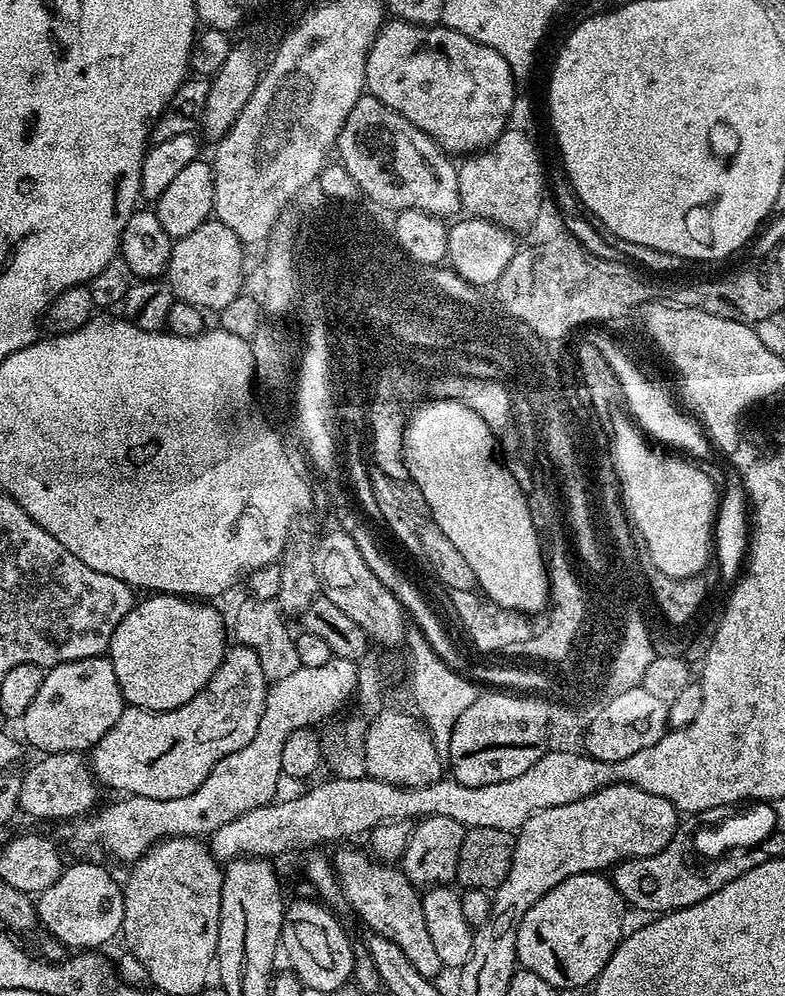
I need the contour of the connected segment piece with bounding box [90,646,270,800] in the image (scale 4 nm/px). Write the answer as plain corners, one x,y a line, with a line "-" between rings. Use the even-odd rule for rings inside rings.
233,646
229,647
224,653
224,660
218,666
218,670
210,678
210,682
198,694
194,694
194,698
190,698
190,702
186,702
182,706
178,706
174,710
166,710
165,712
151,712
145,708
125,707
124,713
118,718
118,722
114,722
114,726
110,730
106,730
106,734
102,734
102,738
98,743
90,749
90,767
93,776
101,785
104,784
114,791
120,792
116,794
127,794
130,796
141,796
142,798
158,798
159,800
169,800
170,798
186,798
186,794
194,794
194,790
198,790
198,786
202,786
202,782
206,782
206,778
210,774
210,770
214,770
214,766
222,758
226,758
226,754
234,754
234,750
242,750
242,746
246,746
246,742
250,742
254,738
254,734
258,730
258,722
262,718
262,710
264,703
268,697
268,689
270,684
264,679
262,674
262,665
258,660
258,655
250,647

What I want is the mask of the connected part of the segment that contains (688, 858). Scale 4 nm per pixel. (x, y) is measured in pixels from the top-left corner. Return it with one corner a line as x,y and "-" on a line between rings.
674,838
658,854
639,856
636,860
623,860
611,869
612,885
620,892
625,905
641,908
648,914
676,912
679,908
689,908
692,904
702,902
707,896
713,896
716,889
716,876
724,876
717,872
718,859
709,859
705,868
699,872
692,868
698,863
698,856
693,851
693,841
686,838

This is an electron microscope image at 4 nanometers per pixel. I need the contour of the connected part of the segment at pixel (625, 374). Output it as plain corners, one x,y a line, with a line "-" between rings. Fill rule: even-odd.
612,348
604,352
610,370
616,375
623,396
623,405
627,415
631,416
636,427
648,437
649,441
675,450
696,462
708,460
714,453
714,445
708,439
699,419
687,411
679,412
672,396
656,380
651,380
642,369
636,365
636,360
624,348
-
677,448
677,449
676,449
-
685,452
685,453
684,453
-
693,456
693,457
692,457

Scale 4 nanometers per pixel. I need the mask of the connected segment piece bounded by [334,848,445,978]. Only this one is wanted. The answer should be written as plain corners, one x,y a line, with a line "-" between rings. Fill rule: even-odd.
340,848
336,856
334,855
336,876
340,879
340,890
345,903
348,902
349,906
360,915
361,922
368,927
368,930
382,934
382,938
390,938
390,942
394,942
402,950
402,954
410,958
410,963
413,964
414,970
418,970
418,974
436,978
439,972
445,971
445,967
442,958
438,958
438,953
434,951
430,930
426,930
426,914
422,914
421,893
404,877
399,867
381,862
369,855
367,851
364,852
359,852
356,848

